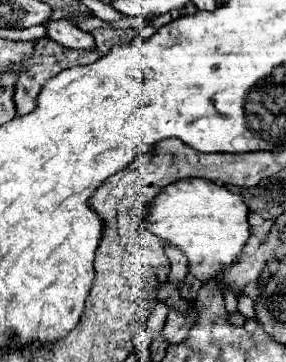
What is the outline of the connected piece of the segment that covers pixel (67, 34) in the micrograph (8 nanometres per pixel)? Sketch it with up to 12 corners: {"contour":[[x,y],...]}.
{"contour":[[49,20],[47,36],[65,48],[93,50],[93,36],[69,20]]}

